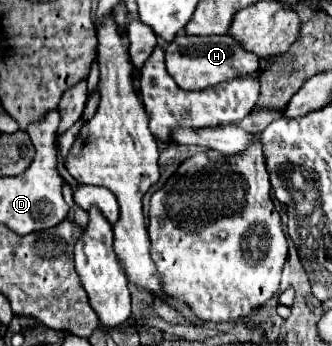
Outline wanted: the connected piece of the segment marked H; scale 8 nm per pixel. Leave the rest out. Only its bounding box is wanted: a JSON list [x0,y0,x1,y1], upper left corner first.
[165,32,259,90]

